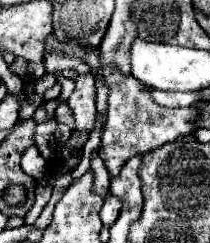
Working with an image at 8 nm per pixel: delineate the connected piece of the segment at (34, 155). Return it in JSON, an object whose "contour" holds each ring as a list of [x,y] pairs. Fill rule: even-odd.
{"contour":[[[30,146],[24,154],[22,154],[22,170],[32,176],[36,182],[40,182],[46,174],[46,160],[40,156],[36,146]]]}

